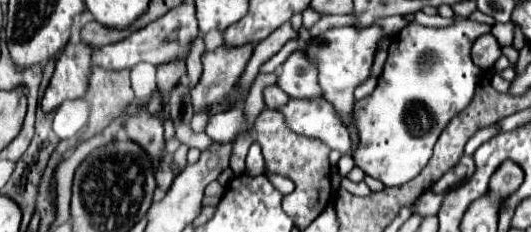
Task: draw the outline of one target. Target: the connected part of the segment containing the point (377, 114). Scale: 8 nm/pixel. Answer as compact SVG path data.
M457 20L449 28L409 24L393 36L389 56L377 80L377 88L371 96L355 102L355 128L359 134L359 144L353 152L353 160L365 174L381 180L385 186L401 186L423 170L447 122L457 112L467 108L469 100L473 98L481 70L471 60L471 46L485 32L489 32L489 26L485 24L473 20Z

